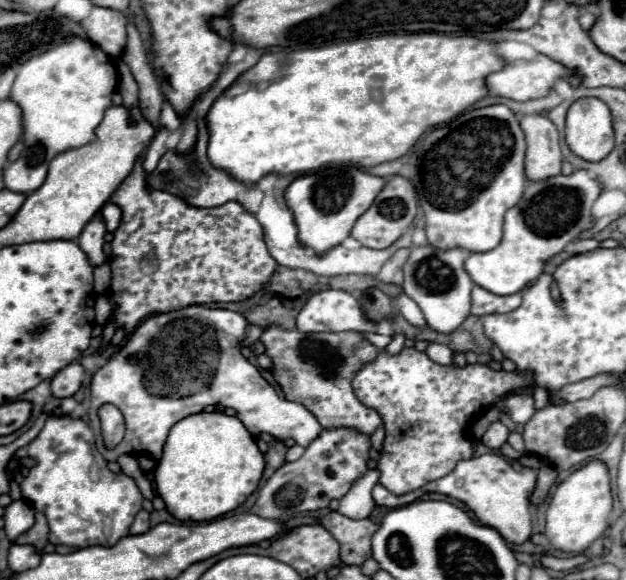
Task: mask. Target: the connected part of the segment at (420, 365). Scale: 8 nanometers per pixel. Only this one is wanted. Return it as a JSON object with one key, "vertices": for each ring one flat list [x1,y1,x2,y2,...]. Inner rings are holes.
{"vertices":[[403,349,399,355,379,353,375,363,367,363,353,379,355,395,367,407,379,411,385,423,385,443,377,461,383,471,379,483,391,493,403,495,429,481,451,473,459,459,475,453,471,425,493,405,495,397,533,385,533,373,493,371,487,365,443,367,417,349]]}

